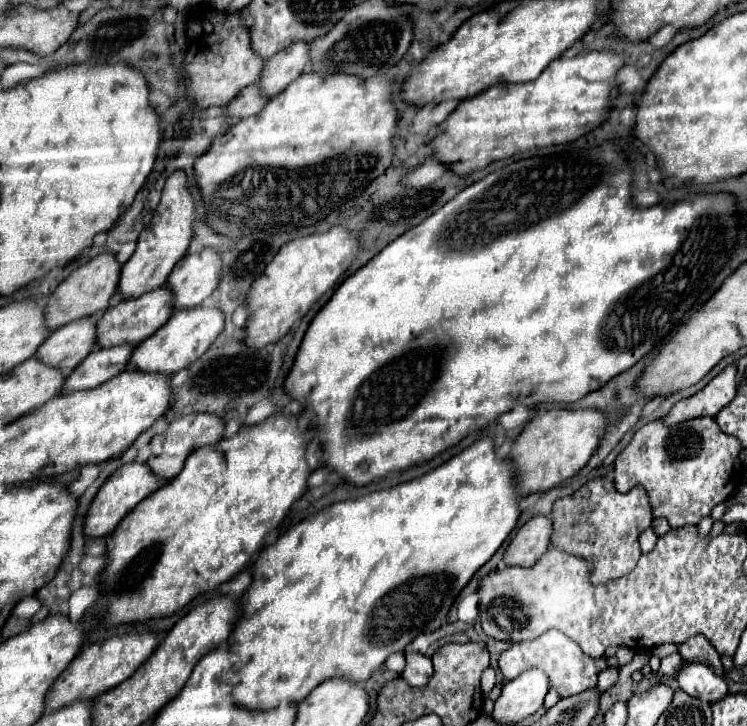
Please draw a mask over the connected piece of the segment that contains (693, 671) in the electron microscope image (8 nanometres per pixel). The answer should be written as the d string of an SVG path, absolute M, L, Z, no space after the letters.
M686 664L676 676L678 688L704 702L718 702L728 694L724 678L716 676L706 664Z

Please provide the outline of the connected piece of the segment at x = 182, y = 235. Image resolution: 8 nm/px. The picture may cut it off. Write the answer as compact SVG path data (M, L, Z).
M174 172L166 180L160 206L156 208L156 214L150 226L144 228L132 258L122 266L120 282L118 282L118 294L122 298L128 298L128 300L138 298L166 284L168 274L188 250L188 244L192 240L192 220L194 220L194 200L186 190L186 176L184 172Z

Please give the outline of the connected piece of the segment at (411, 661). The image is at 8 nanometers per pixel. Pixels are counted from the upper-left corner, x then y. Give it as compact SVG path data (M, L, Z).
M404 652L406 656L406 668L402 672L402 678L410 684L410 686L426 686L434 668L432 668L432 660L426 658L424 654L418 652Z

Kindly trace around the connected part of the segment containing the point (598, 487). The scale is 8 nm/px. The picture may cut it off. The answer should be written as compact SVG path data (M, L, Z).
M594 478L572 496L564 496L554 502L550 544L556 550L586 560L590 564L592 584L606 584L628 574L636 566L642 554L638 536L650 524L652 510L642 486L634 486L630 492L620 494L610 480Z

